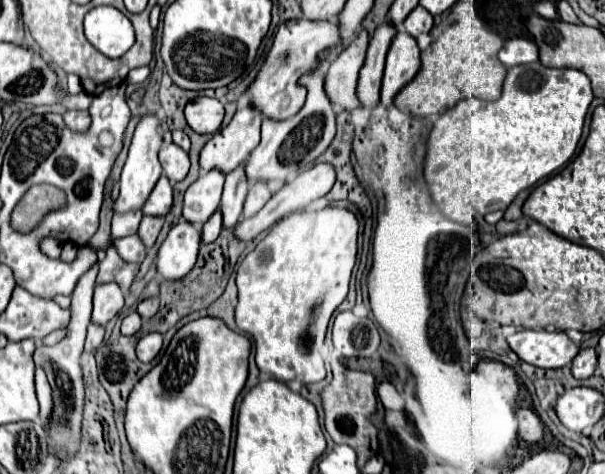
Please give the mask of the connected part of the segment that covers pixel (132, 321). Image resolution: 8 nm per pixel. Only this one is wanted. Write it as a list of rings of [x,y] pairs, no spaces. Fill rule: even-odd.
[[[132,312],[132,314],[128,314],[128,316],[122,320],[120,332],[122,332],[124,336],[132,336],[132,334],[136,334],[136,332],[140,330],[140,326],[142,326],[140,314],[138,314],[138,312]]]

